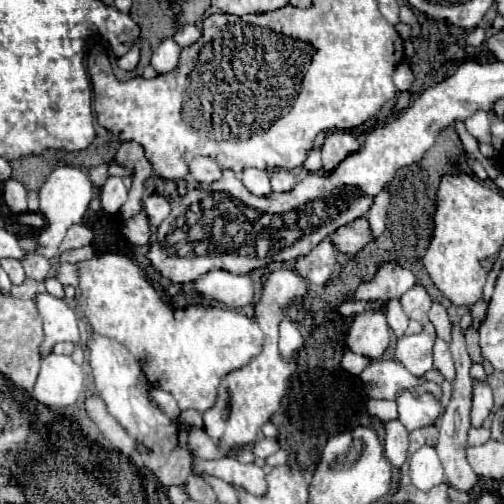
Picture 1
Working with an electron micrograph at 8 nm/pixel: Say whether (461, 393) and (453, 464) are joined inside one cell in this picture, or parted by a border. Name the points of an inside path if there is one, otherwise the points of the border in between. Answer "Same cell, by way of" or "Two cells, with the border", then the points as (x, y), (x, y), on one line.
Same cell, by way of (463, 426)

